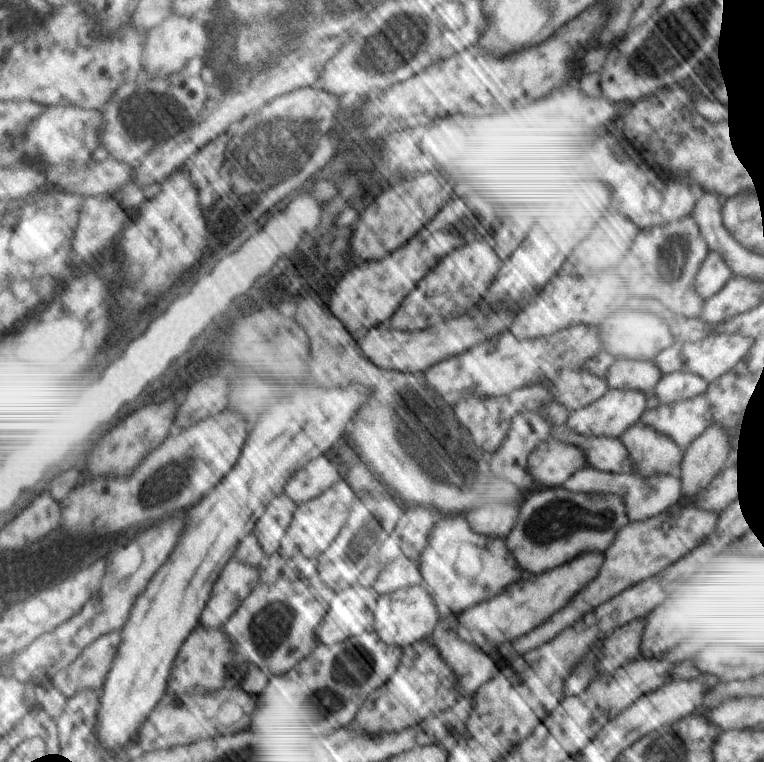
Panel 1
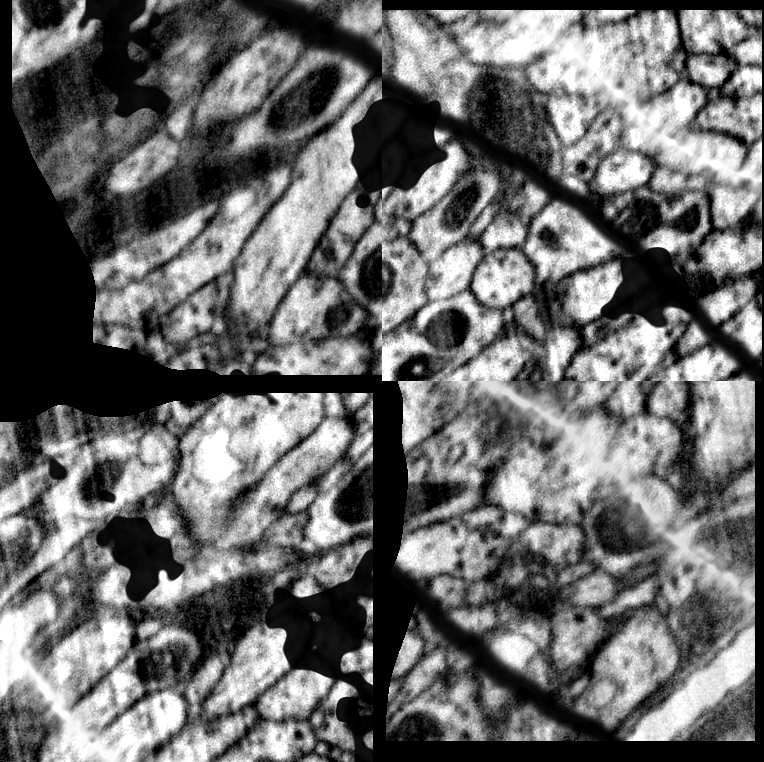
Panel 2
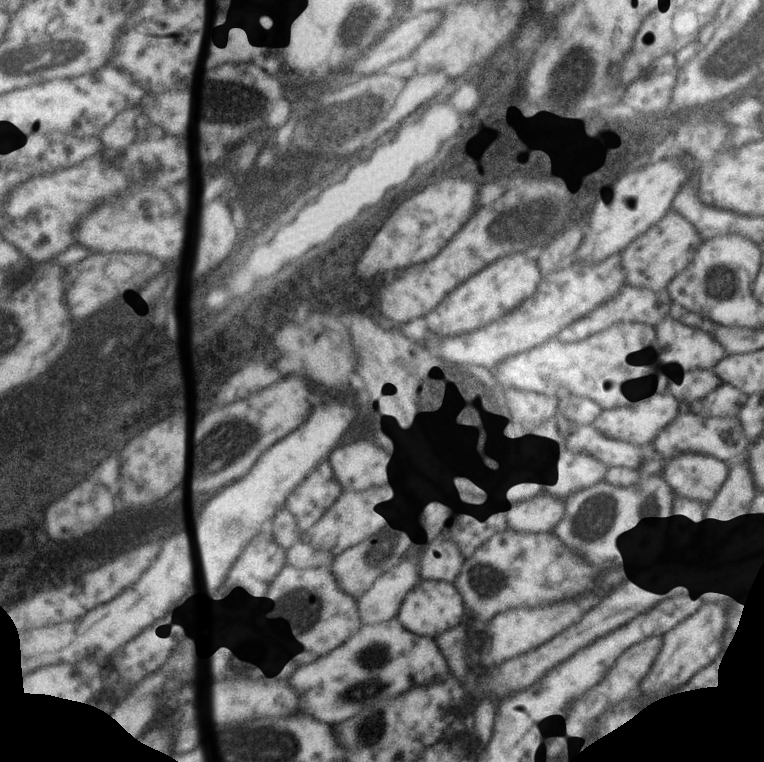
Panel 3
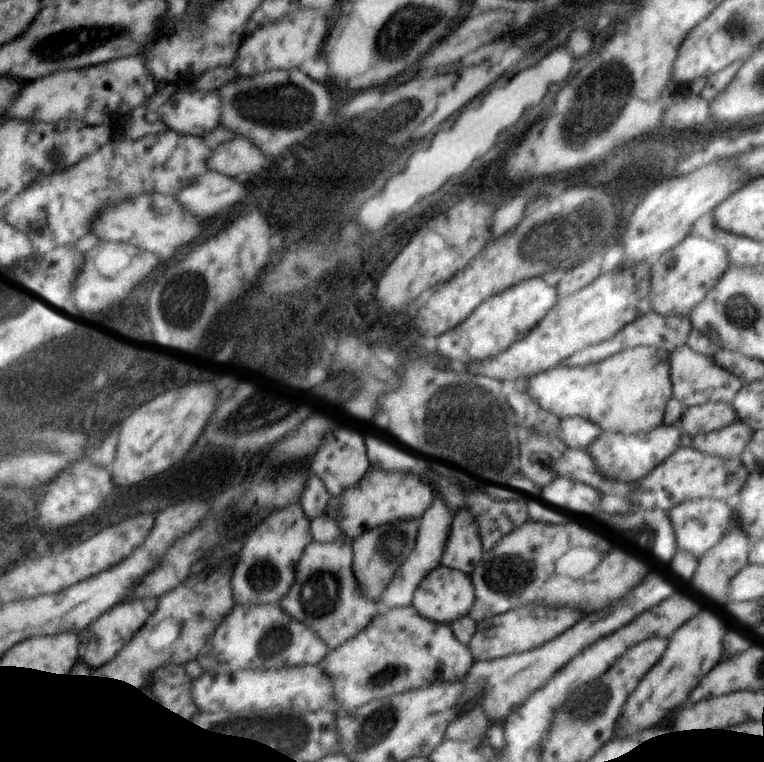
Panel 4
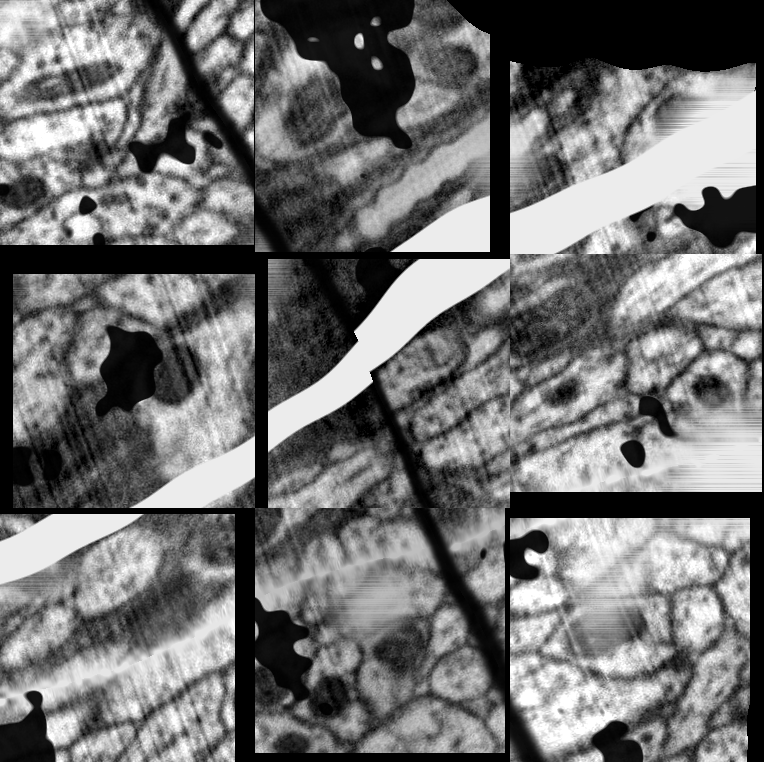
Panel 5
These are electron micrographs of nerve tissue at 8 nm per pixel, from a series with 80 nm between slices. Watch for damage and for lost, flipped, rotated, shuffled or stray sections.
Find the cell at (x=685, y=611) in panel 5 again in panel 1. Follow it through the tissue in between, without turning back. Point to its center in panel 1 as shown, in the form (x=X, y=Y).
(x=651, y=453)

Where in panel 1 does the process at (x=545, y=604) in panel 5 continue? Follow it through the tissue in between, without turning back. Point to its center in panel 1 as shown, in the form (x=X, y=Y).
(x=552, y=464)

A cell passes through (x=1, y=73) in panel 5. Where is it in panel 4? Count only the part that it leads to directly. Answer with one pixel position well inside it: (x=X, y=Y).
(x=6, y=17)

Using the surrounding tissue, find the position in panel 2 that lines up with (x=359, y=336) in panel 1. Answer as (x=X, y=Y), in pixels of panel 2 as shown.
(x=447, y=29)

